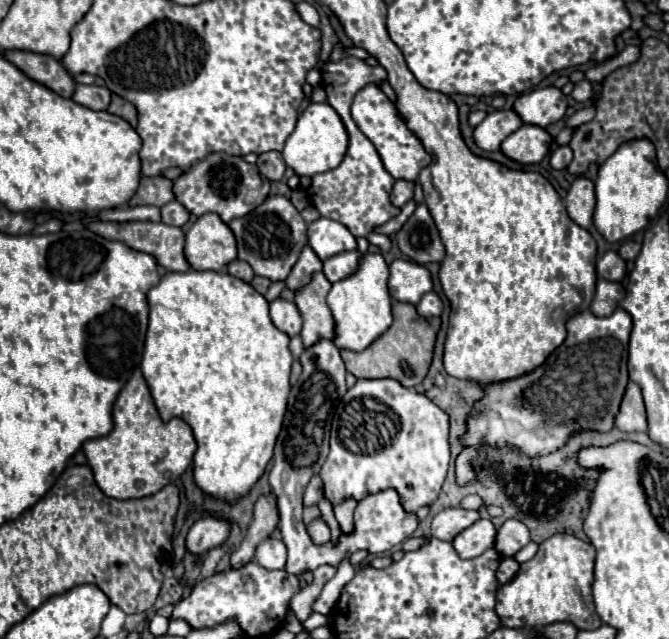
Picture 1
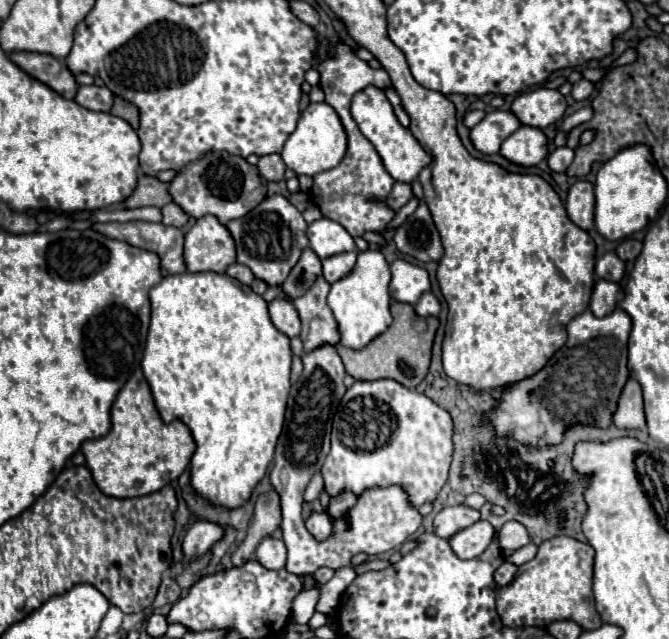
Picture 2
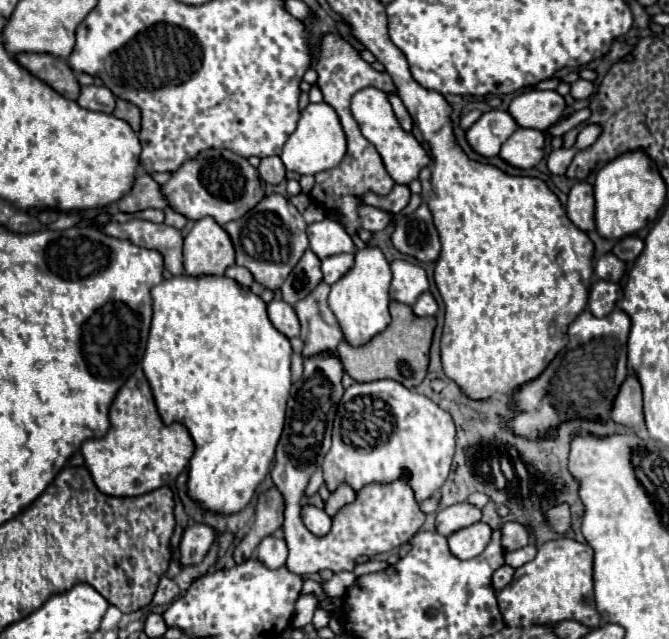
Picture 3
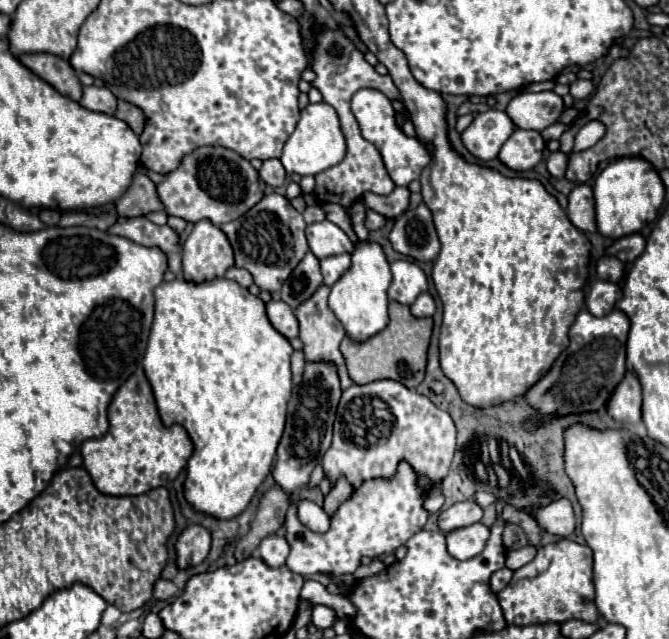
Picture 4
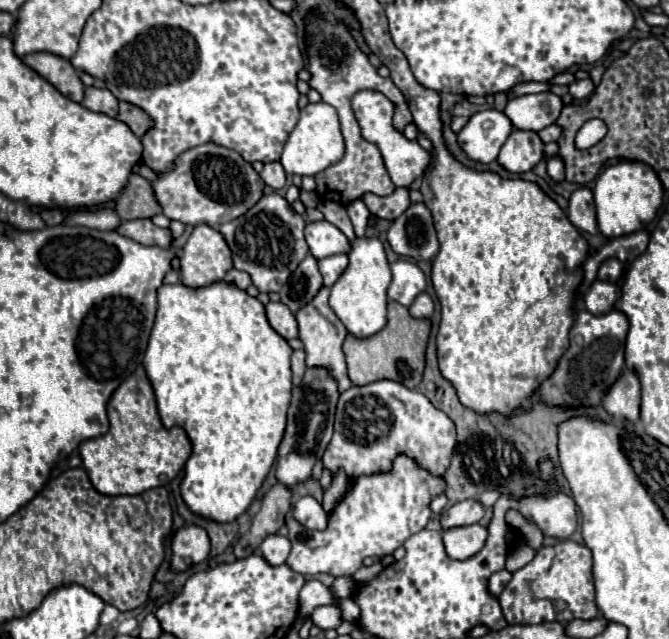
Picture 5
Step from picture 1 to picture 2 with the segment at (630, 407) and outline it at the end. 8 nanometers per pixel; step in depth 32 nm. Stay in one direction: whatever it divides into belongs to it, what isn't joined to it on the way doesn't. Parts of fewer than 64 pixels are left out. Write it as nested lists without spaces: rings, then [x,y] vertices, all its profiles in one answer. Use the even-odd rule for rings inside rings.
[[[628,378],[626,386],[622,388],[612,422],[618,428],[644,428],[646,426],[644,408],[642,408],[642,388],[634,378]]]

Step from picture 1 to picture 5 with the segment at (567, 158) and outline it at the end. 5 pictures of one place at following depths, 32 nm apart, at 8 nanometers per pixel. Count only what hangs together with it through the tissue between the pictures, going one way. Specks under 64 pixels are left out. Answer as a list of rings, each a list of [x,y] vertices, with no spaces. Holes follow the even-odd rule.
[[[550,158],[548,160],[548,174],[554,182],[562,182],[564,180],[564,164],[560,164],[560,158]]]

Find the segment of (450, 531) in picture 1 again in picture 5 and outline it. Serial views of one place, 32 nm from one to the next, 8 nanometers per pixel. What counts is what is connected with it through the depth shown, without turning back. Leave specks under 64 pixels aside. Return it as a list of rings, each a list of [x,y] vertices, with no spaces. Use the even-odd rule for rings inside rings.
[[[470,498],[470,500],[464,500],[464,502],[458,502],[450,508],[446,508],[442,512],[442,528],[454,528],[454,526],[468,526],[468,524],[476,524],[480,522],[484,516],[484,506]]]

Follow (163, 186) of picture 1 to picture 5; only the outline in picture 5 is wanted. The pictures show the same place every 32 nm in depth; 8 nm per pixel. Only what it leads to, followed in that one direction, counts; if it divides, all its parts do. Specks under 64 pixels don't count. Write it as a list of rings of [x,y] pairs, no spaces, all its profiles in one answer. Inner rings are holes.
[[[132,174],[120,198],[116,200],[116,212],[124,222],[138,218],[152,218],[160,214],[160,206],[156,204],[156,200],[152,200],[150,182],[146,178]]]

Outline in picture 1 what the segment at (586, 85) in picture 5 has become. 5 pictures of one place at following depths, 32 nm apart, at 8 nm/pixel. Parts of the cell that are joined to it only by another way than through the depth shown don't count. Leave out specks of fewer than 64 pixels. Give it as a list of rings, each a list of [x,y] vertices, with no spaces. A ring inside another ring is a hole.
[[[588,80],[578,82],[578,84],[574,86],[574,90],[572,90],[572,98],[574,98],[576,102],[588,102],[588,100],[592,98],[592,94],[594,94],[594,90],[592,90],[592,84],[590,84]]]

